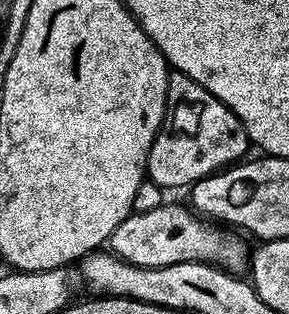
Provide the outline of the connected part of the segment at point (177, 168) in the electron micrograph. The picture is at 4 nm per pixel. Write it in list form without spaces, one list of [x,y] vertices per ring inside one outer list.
[[[169,73],[168,109],[148,153],[146,174],[155,186],[168,192],[175,186],[190,188],[198,180],[239,163],[247,150],[250,143],[246,128],[226,104],[206,92],[202,84],[190,80],[190,76]]]

